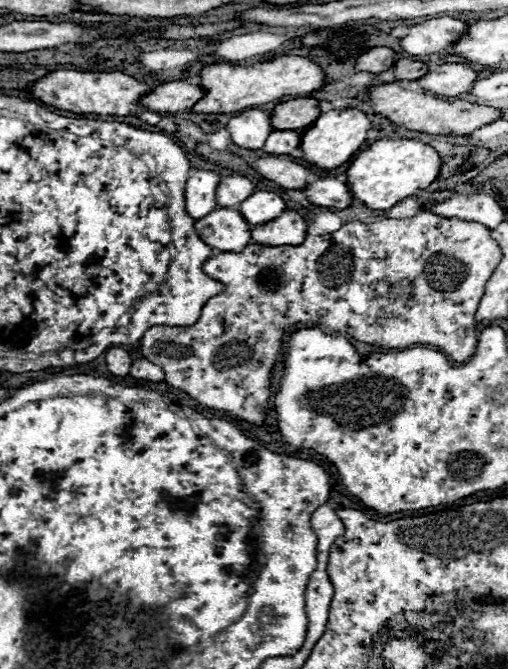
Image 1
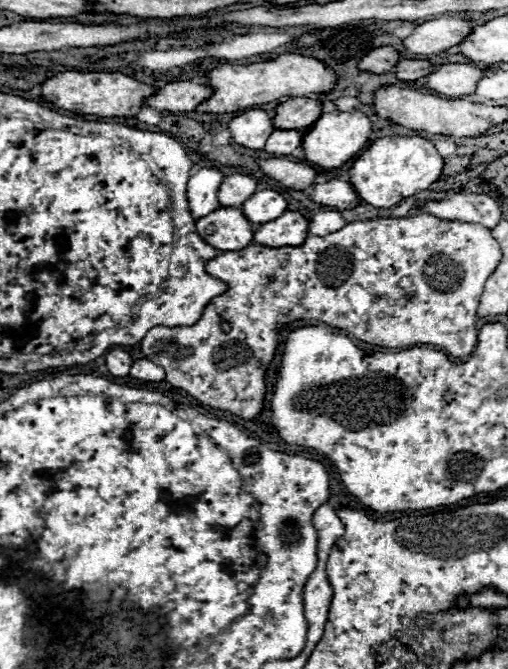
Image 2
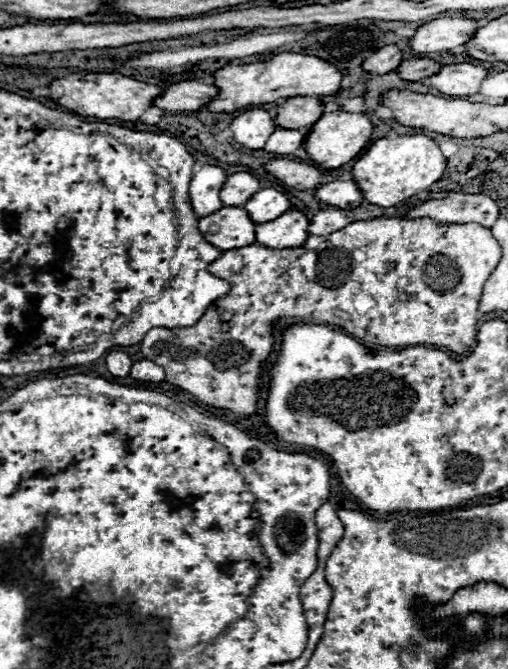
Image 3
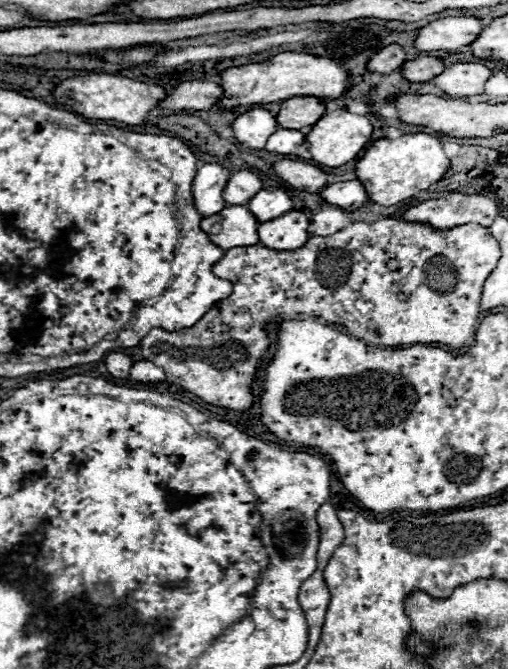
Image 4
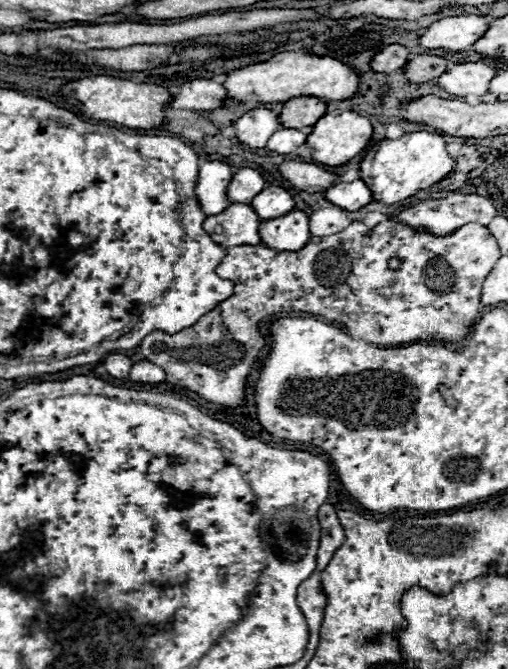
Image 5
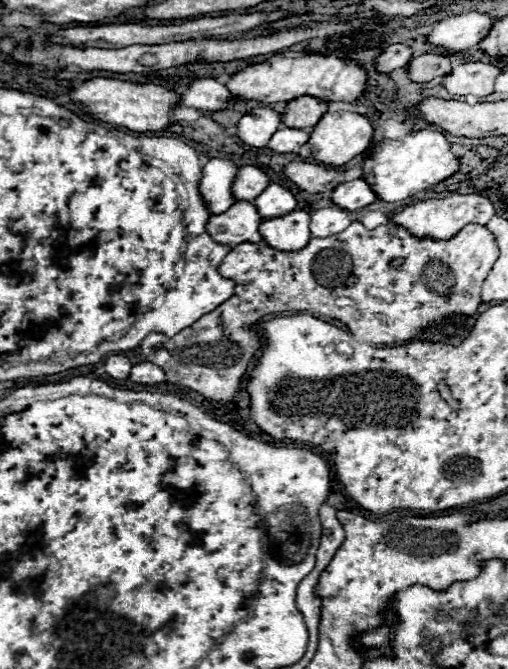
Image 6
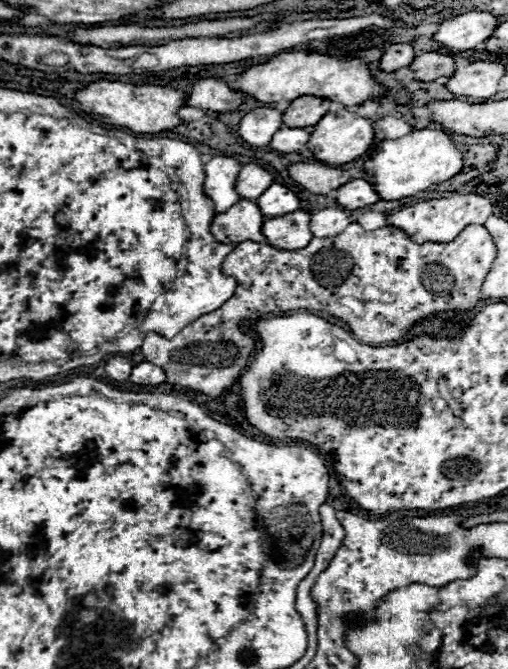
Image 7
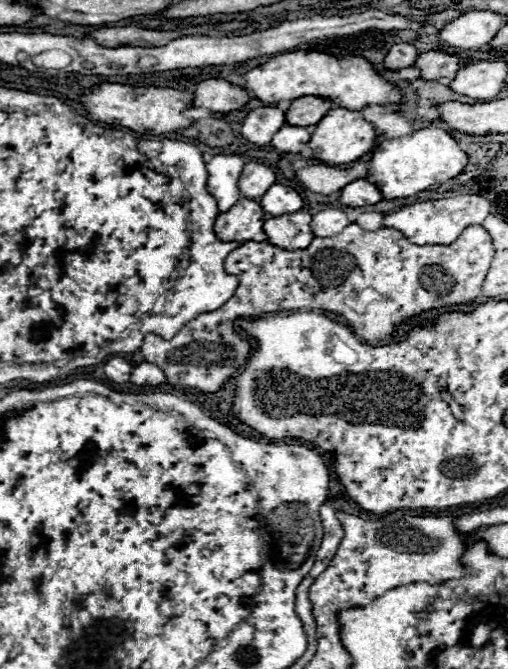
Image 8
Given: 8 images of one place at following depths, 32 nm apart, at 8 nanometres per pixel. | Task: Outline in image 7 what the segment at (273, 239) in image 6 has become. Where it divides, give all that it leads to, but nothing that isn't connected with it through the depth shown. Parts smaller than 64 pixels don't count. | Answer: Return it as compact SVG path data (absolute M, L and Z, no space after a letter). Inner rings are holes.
M296 210L294 214L284 214L282 218L270 218L262 224L262 234L266 242L280 250L300 250L312 240L310 214Z

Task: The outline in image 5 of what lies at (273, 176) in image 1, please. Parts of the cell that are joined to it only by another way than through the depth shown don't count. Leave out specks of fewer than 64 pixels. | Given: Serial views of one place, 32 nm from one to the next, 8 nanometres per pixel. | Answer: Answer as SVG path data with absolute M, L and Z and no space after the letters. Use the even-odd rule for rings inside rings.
M286 160L286 162L278 164L278 172L292 186L296 186L298 190L310 192L310 194L330 188L338 178L336 174L326 172L320 166L306 164L306 162L294 162L294 160Z

